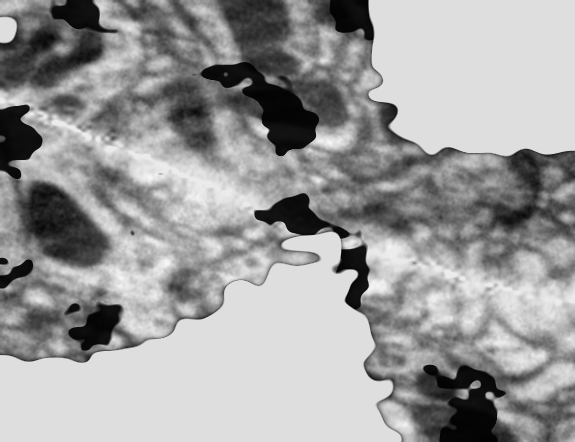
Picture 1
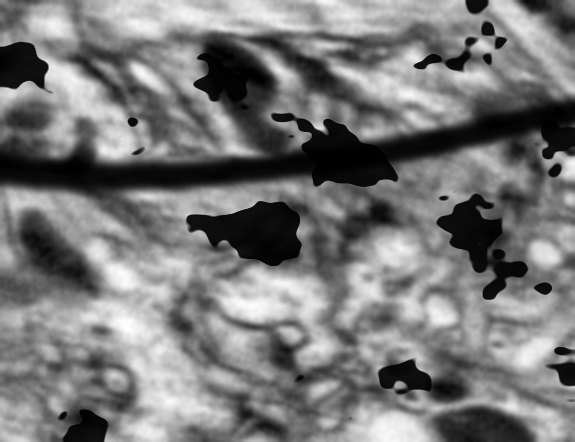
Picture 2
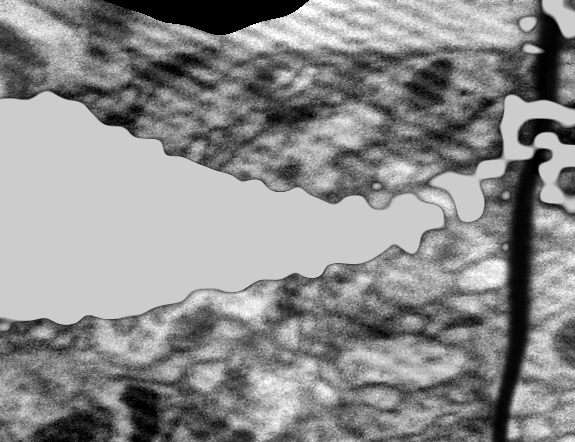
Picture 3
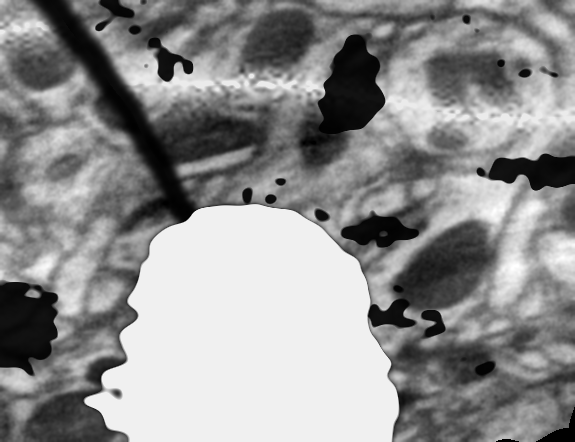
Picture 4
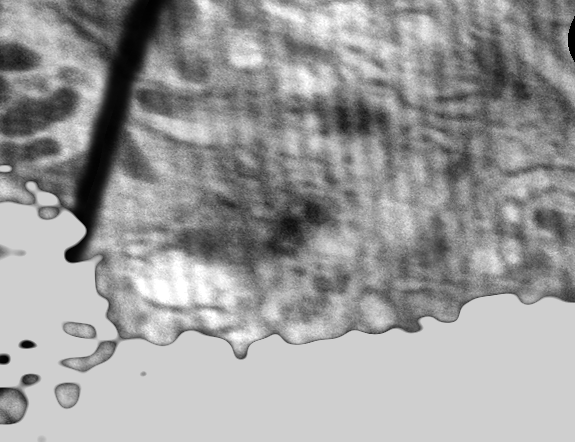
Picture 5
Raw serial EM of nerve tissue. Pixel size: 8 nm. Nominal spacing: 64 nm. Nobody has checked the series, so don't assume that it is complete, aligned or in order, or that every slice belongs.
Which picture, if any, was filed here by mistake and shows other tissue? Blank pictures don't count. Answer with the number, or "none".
none

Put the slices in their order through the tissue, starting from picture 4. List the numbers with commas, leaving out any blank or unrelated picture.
4, 1, 2, 5, 3

